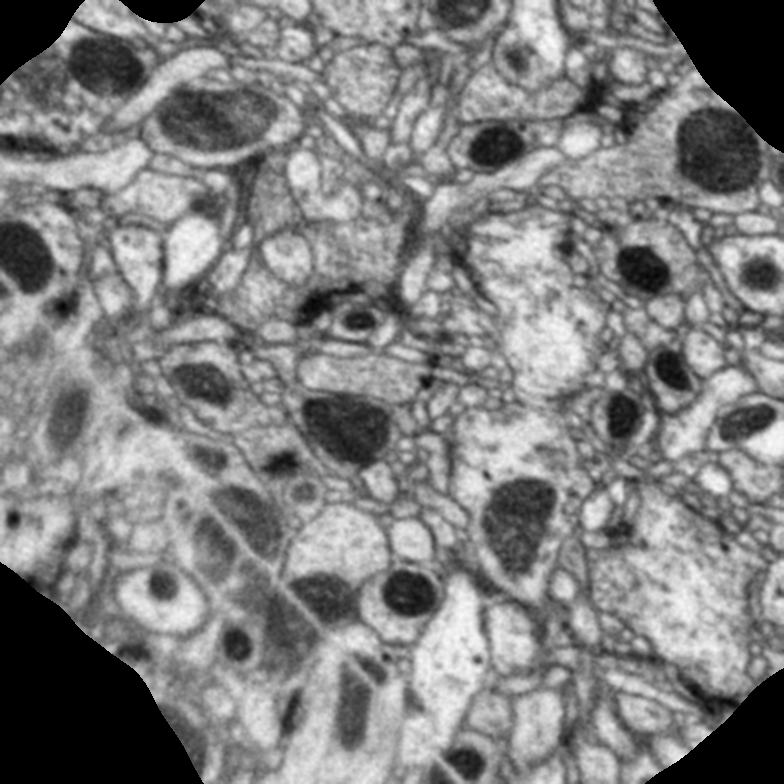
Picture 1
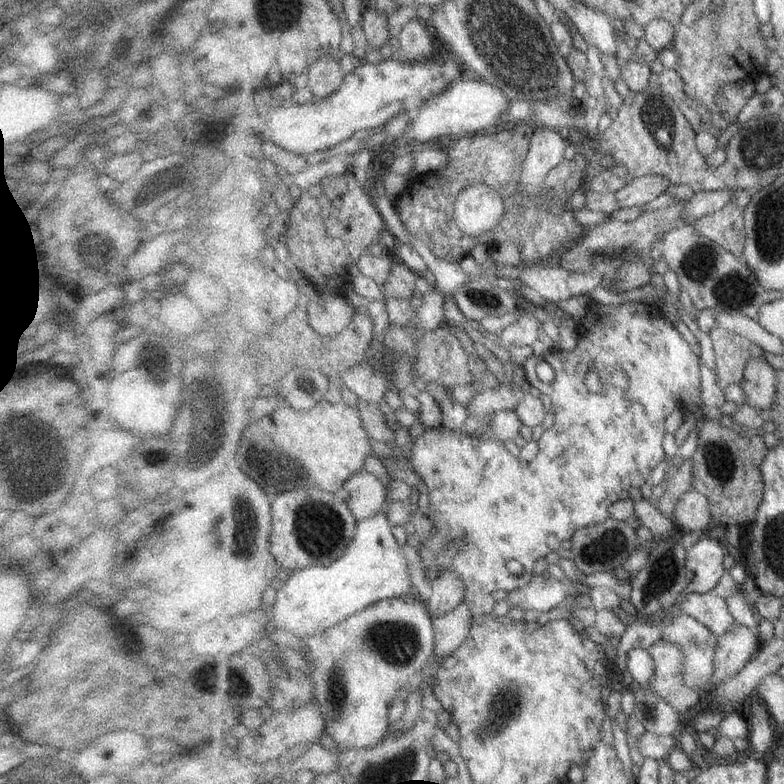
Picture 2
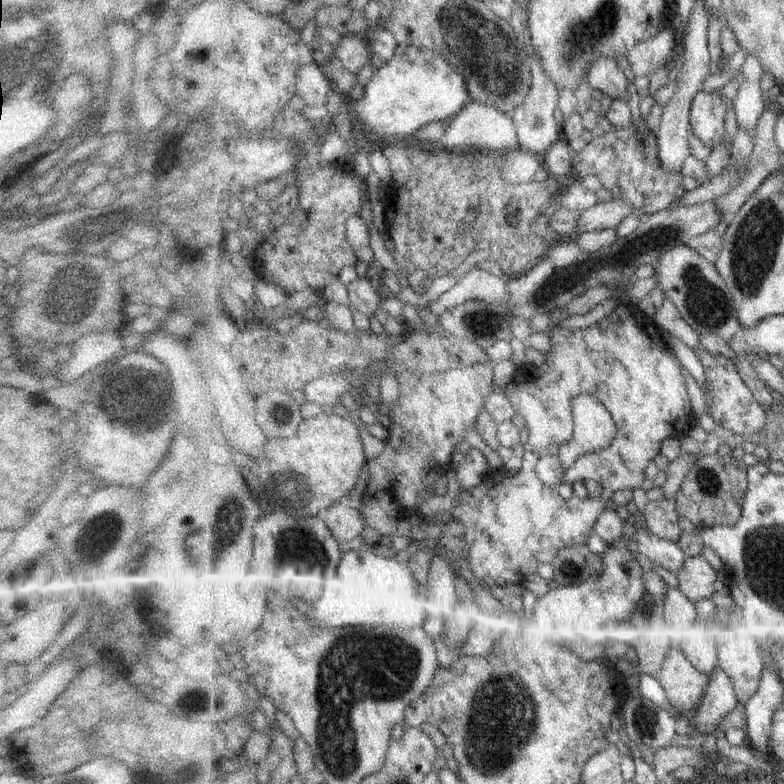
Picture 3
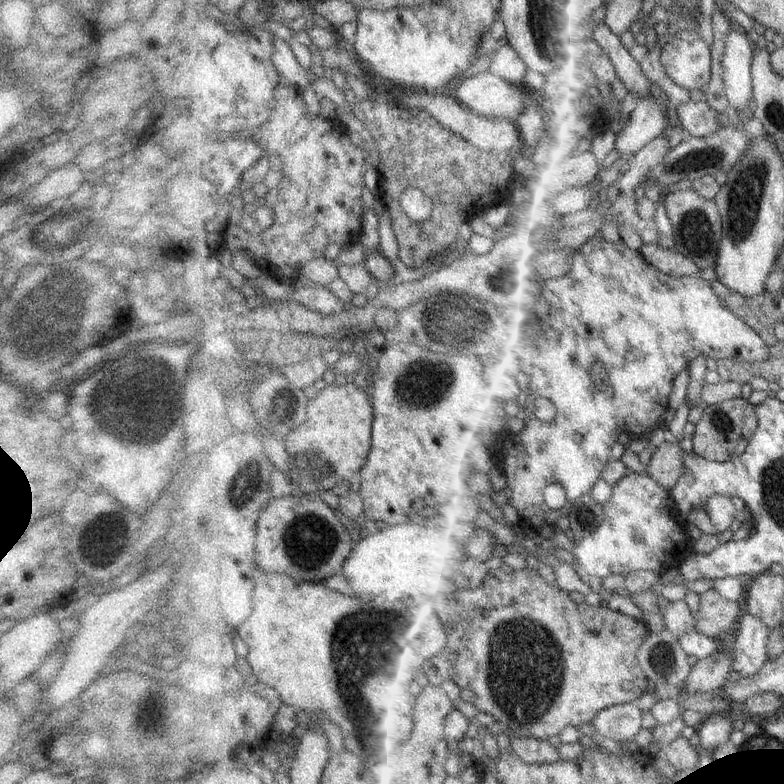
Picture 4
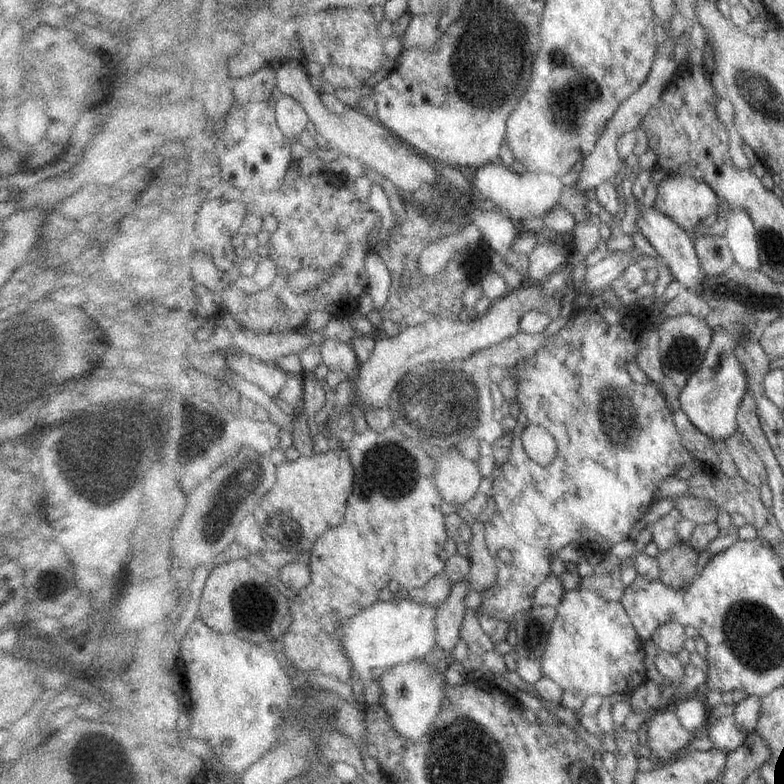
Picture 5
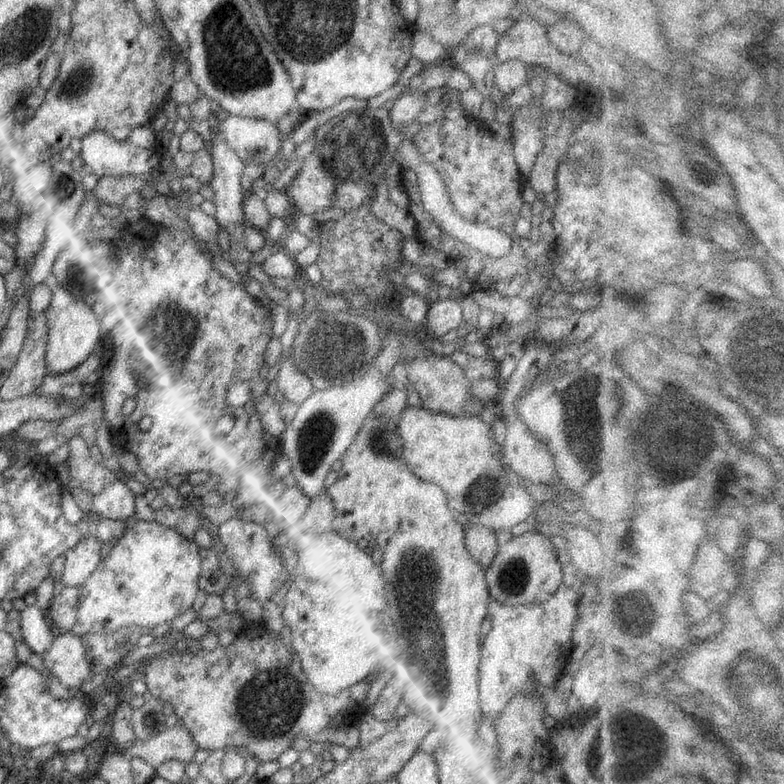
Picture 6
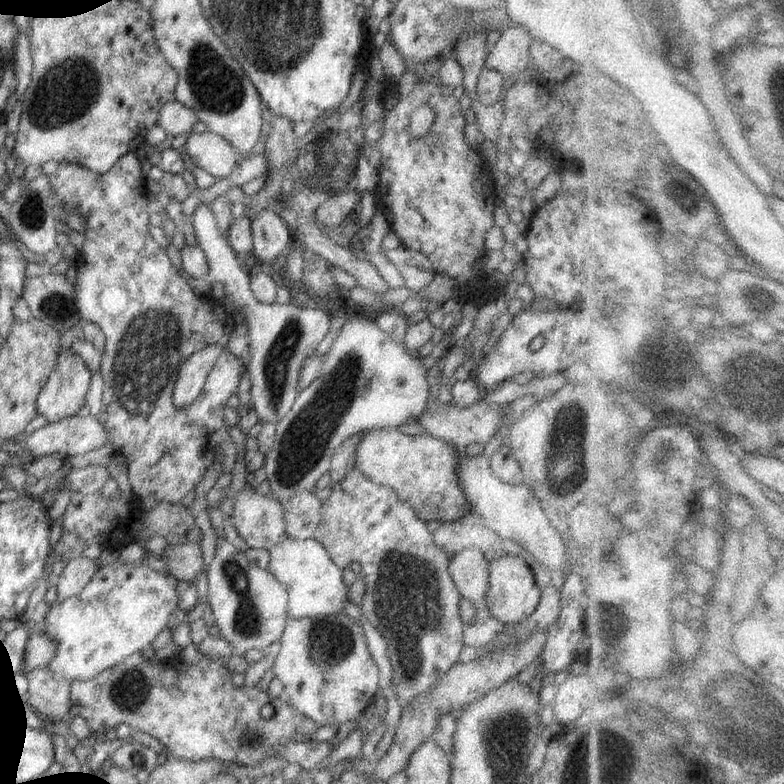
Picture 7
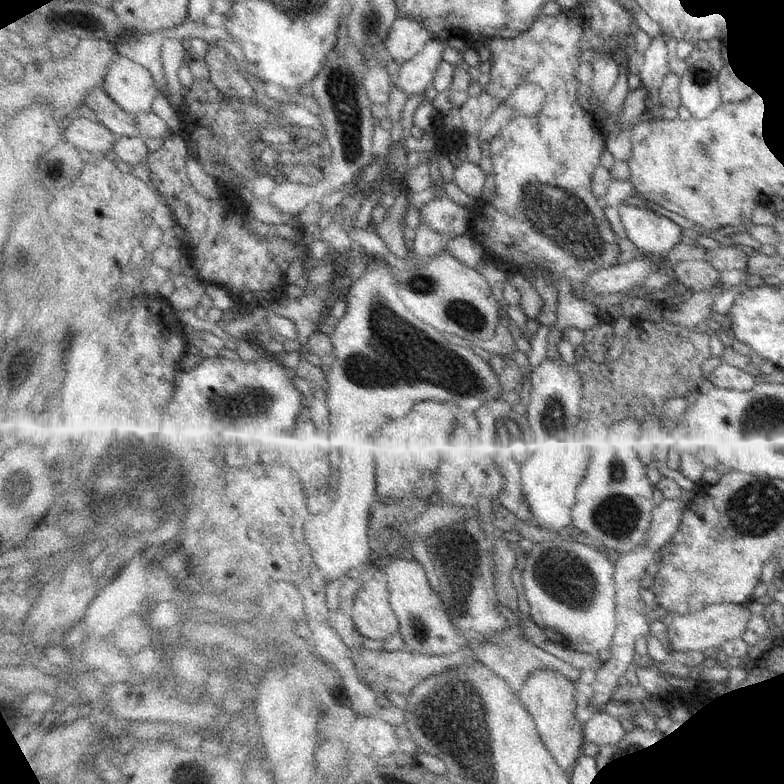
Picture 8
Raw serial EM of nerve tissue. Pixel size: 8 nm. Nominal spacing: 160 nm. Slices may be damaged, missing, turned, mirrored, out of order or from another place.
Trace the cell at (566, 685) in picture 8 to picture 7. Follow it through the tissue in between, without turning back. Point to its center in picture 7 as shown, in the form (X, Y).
(426, 769)

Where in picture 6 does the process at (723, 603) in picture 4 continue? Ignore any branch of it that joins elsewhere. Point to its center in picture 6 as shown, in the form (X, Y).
(66, 659)

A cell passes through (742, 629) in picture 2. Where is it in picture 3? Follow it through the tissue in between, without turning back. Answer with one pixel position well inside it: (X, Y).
(720, 700)

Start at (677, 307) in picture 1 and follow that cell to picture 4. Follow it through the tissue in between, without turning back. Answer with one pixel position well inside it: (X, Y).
(666, 465)

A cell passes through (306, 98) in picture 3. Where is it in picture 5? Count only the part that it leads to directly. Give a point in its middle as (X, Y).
(293, 119)

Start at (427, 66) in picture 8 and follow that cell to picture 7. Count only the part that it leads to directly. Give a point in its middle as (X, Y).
(206, 151)

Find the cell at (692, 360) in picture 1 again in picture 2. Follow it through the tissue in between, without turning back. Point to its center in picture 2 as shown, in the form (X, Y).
(705, 567)

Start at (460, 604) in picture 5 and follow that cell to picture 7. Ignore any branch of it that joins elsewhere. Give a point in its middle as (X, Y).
(259, 523)

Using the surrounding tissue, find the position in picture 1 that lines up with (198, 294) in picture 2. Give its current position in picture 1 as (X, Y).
(161, 510)

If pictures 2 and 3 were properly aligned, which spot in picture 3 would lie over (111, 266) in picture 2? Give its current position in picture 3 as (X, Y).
(86, 290)

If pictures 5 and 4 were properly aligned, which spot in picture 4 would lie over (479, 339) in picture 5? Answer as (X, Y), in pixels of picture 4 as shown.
(500, 251)

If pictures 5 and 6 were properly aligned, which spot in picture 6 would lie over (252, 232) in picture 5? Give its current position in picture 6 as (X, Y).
(543, 198)

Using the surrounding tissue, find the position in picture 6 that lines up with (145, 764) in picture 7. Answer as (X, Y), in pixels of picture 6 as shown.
(151, 736)

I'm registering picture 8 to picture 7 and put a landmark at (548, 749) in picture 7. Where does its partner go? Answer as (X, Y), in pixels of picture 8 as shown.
(418, 768)

